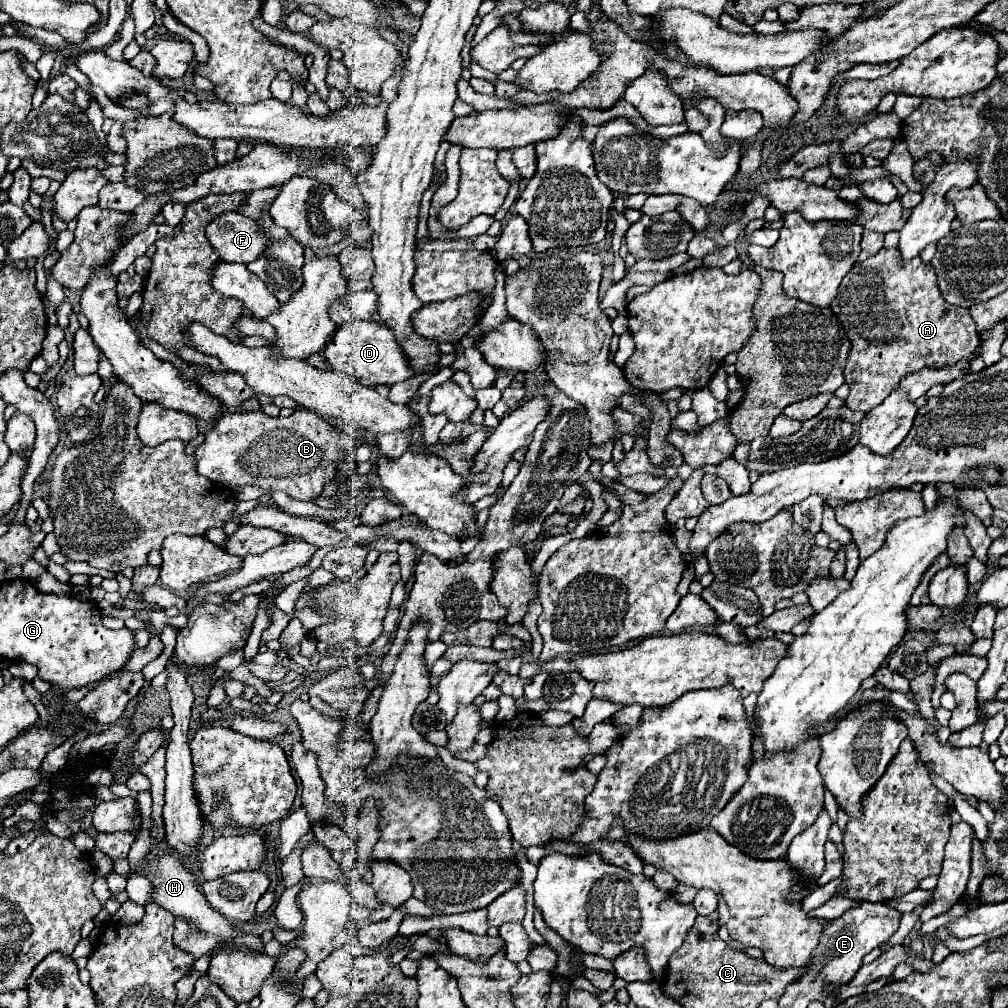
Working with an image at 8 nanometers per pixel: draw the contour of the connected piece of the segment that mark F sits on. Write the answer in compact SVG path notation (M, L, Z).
M222 213L208 229L206 237L226 263L252 263L272 243L262 225L242 213Z

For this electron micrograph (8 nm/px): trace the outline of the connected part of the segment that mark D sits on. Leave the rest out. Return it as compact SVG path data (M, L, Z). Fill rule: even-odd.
M354 319L348 325L340 327L330 343L324 349L324 357L330 363L332 369L346 373L348 377L354 377L356 381L362 381L368 387L374 385L394 385L398 381L404 381L412 377L412 369L408 367L406 355L400 345L394 339L394 333L386 329L386 325L370 321L370 319Z

